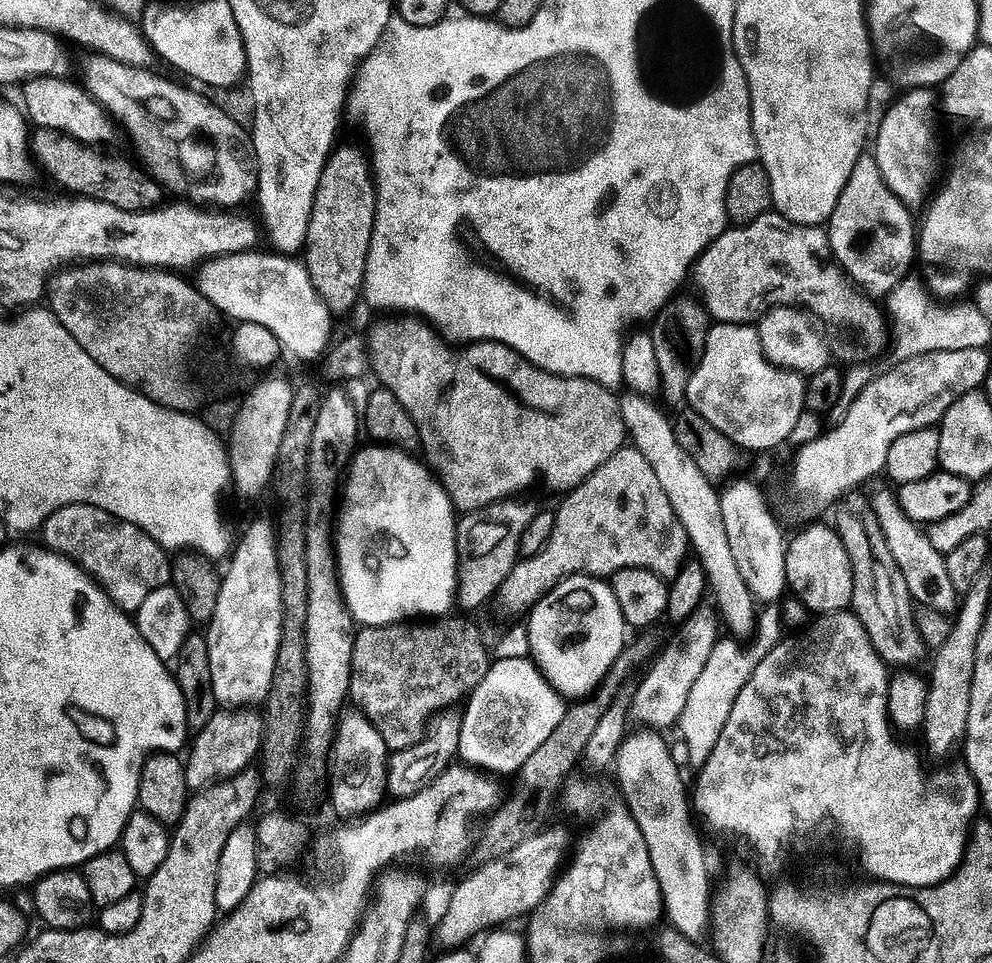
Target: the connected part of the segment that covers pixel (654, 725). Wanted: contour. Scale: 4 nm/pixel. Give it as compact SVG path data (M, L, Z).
M705 600L679 627L678 632L664 652L657 655L647 669L649 672L635 696L631 697L629 721L638 723L636 725L639 727L662 732L665 731L664 728L673 729L679 723L682 710L689 701L690 692L706 670L706 665L722 634L722 623L717 607L711 601Z

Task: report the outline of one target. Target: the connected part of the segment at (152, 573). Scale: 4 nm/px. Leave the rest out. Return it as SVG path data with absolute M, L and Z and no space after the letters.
M75 504L50 514L42 529L43 536L43 547L79 564L129 614L135 614L154 590L172 583L172 560L164 547L138 526L98 510L98 506Z

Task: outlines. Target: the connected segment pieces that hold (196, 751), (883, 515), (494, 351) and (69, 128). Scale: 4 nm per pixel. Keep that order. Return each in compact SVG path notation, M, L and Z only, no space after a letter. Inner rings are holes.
M218 710L215 712L208 725L199 729L191 741L184 769L189 789L193 793L202 792L214 784L232 780L238 774L251 769L261 755L264 719L265 717L256 710Z
M880 490L875 495L872 494L870 499L872 510L882 526L882 534L886 536L886 542L890 546L890 554L894 554L898 576L907 595L919 607L929 607L930 610L945 614L955 613L958 608L958 589L946 570L945 553L934 550L927 531L906 518L897 493L890 490Z
M384 318L381 320L384 321L374 325L372 333L367 333L366 336L371 375L376 375L380 379L379 387L390 390L390 394L394 394L394 398L398 398L398 402L406 406L406 414L414 418L420 435L423 459L432 469L436 479L440 481L440 485L447 490L448 497L451 498L452 506L457 513L467 514L503 500L511 500L527 493L524 491L534 487L535 484L545 484L546 487L560 492L559 494L573 492L579 484L586 482L586 478L590 478L590 474L594 474L594 470L598 470L598 466L610 462L614 454L618 454L626 447L630 433L622 418L617 393L611 388L602 387L598 381L583 380L577 376L555 376L552 372L534 366L525 356L518 354L505 344L481 342L467 346L453 346L431 324L420 318Z
M52 76L27 81L22 88L24 89L23 111L36 128L58 130L63 136L69 136L89 146L104 146L100 144L106 143L115 132L118 132L117 125L87 88L77 81L76 84L72 78Z

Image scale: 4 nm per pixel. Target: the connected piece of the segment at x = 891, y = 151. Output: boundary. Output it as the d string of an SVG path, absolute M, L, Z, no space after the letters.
M914 88L905 91L897 99L886 118L882 118L882 126L874 133L874 155L878 162L878 170L882 170L886 186L890 186L890 190L894 190L894 194L898 194L900 201L910 210L920 207L923 209L937 187L936 171L940 168L940 120L942 124L942 104L937 93L931 88Z

